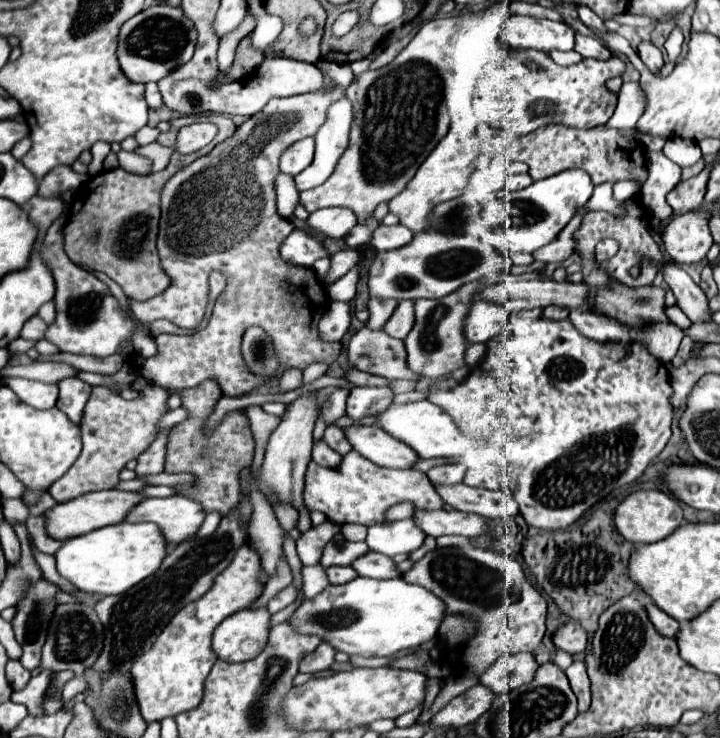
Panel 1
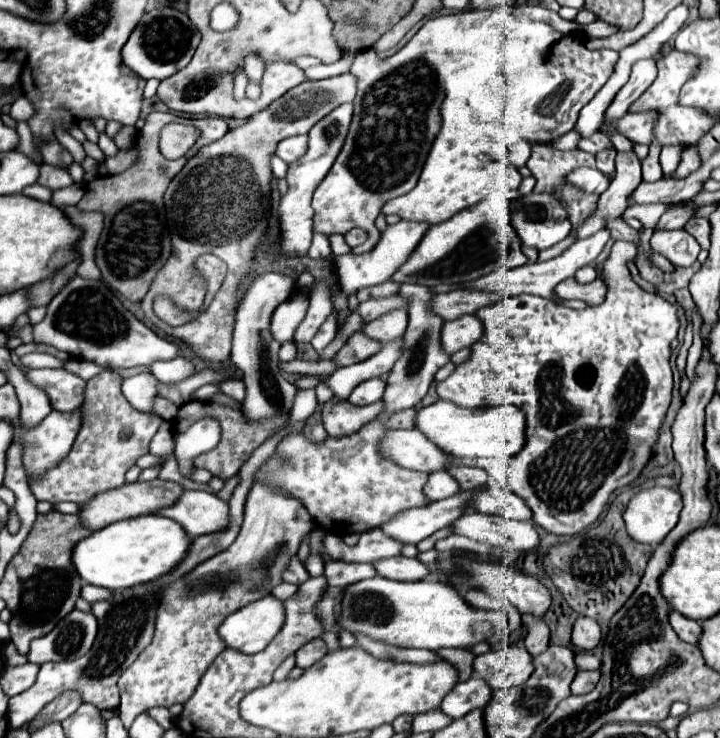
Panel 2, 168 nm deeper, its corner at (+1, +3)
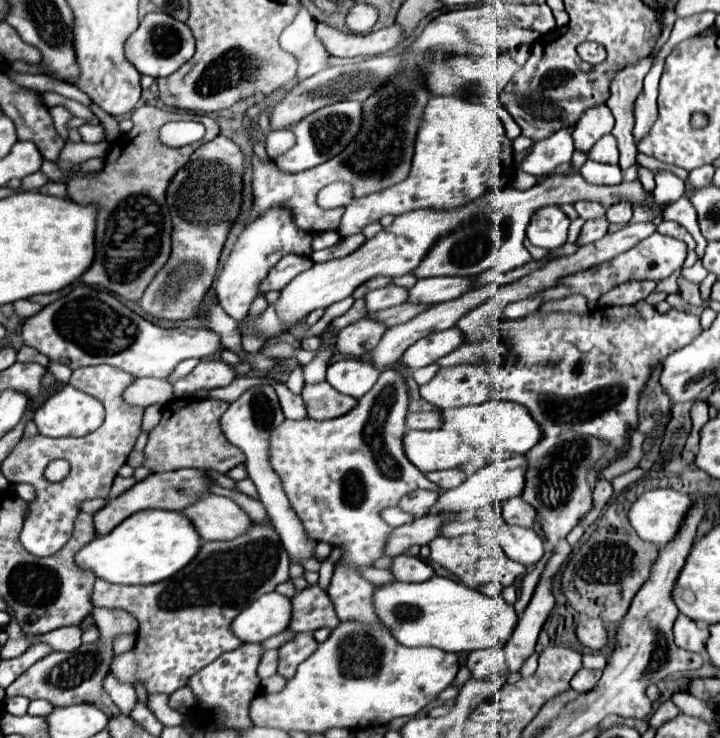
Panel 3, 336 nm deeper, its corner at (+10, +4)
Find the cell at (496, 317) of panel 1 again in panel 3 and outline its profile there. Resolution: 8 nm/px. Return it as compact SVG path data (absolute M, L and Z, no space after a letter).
M452 326L450 330L442 330L438 334L430 334L430 336L418 340L416 344L412 344L406 350L406 354L402 356L402 362L410 370L418 370L418 368L430 366L436 360L440 360L442 356L450 354L462 342L464 342L464 334L456 326Z

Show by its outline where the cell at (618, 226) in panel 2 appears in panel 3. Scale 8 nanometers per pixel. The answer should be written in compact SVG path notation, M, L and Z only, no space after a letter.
M576 202L574 208L576 208L576 212L580 214L580 218L584 218L584 220L604 218L604 216L606 216L604 206L600 206L600 204L596 204L596 202Z

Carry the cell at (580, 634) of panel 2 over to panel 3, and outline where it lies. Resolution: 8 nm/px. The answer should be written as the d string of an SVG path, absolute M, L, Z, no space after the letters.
M586 616L580 618L580 622L576 626L576 636L590 650L600 650L608 642L604 624L600 620L592 620Z

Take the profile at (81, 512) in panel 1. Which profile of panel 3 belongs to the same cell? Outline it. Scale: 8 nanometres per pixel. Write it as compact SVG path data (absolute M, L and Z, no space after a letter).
M184 468L184 470L172 470L172 472L156 472L148 478L136 482L130 490L122 492L114 500L106 500L106 506L94 514L94 526L98 534L110 532L114 526L118 526L124 518L132 516L134 512L148 510L148 508L162 508L162 510L182 510L196 502L204 492L208 492L208 478L202 470Z

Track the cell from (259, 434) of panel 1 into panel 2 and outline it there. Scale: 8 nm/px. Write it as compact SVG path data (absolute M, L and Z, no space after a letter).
M225 381L225 383L219 383L219 389L221 389L225 395L233 397L235 401L240 403L246 395L245 385L242 381Z

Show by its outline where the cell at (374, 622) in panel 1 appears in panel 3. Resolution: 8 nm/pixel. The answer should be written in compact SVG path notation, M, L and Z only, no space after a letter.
M434 576L426 582L390 582L376 586L372 596L378 620L404 646L434 646L446 652L502 648L516 626L516 612L504 598L490 598L452 578Z

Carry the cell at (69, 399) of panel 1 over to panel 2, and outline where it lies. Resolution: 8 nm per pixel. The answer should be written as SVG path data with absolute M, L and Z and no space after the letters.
M27 369L29 383L41 387L55 411L73 411L83 405L85 381L65 369Z

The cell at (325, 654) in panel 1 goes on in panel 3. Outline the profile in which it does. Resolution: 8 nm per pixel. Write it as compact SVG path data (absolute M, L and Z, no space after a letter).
M296 634L294 640L284 644L280 648L280 660L278 660L278 674L284 678L292 678L298 664L304 662L308 656L312 656L318 648L318 642L312 634Z

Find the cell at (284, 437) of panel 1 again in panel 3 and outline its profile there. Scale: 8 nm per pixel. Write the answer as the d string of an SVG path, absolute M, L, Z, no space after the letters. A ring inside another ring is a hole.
M256 524L246 530L246 534L230 540L230 542L204 542L202 550L198 552L198 558L186 566L186 570L180 570L174 574L174 578L168 578L166 582L156 582L150 586L118 586L108 584L104 580L96 580L92 590L92 604L94 606L110 606L110 608L124 608L140 622L138 630L138 642L132 650L118 654L112 662L112 674L122 684L138 686L142 684L148 694L166 694L170 696L174 690L182 688L192 674L214 662L222 652L238 648L242 642L234 638L230 632L230 622L252 604L256 598L260 598L266 592L272 592L280 582L288 580L288 564L290 556L286 548L282 546L276 530L272 524ZM160 604L212 604L212 606L178 606L178 608L166 608Z

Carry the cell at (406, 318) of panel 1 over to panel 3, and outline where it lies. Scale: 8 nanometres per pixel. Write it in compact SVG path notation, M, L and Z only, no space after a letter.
M364 316L362 320L340 330L336 348L340 354L360 358L380 342L384 332L386 332L386 326L382 326L382 322L374 322L372 318Z

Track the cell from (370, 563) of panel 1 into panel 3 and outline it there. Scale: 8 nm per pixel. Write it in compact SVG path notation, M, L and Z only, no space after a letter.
M408 554L396 556L392 560L390 572L394 574L396 580L402 580L402 582L424 582L434 576L434 570L428 564L424 564L416 556L408 556Z

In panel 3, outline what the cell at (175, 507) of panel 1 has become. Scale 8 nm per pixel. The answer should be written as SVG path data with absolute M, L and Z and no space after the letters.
M202 494L202 498L186 506L182 514L196 526L202 540L236 538L244 534L252 522L234 500L216 494Z

